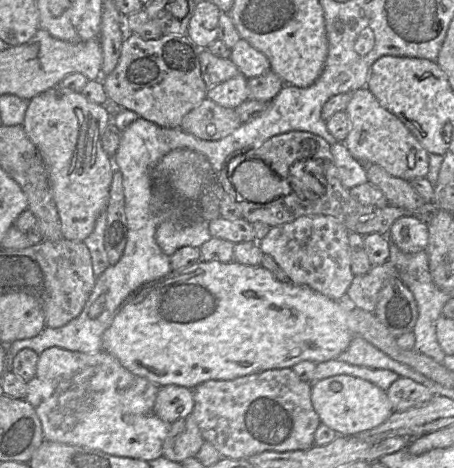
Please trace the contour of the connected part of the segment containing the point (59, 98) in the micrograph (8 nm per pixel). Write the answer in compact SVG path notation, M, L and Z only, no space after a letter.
M55 86L29 100L22 127L36 146L46 166L53 199L59 214L63 237L83 242L109 201L114 164L102 148L102 136L112 117L104 105L89 101L82 93Z

